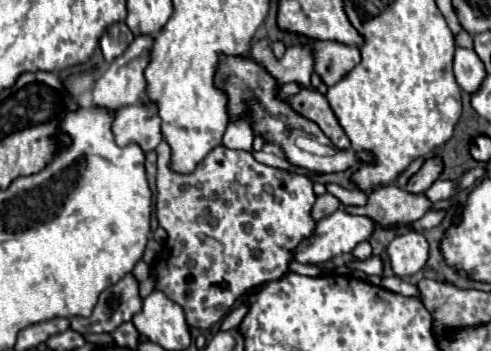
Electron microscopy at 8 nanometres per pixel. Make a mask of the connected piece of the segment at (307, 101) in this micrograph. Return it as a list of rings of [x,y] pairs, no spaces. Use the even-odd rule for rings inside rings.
[[[302,87],[302,91],[294,97],[290,97],[288,101],[296,113],[316,121],[318,127],[324,131],[324,135],[332,141],[332,145],[336,149],[344,149],[344,151],[350,149],[350,139],[342,131],[336,115],[332,113],[332,109],[328,105],[328,99],[322,93]]]

